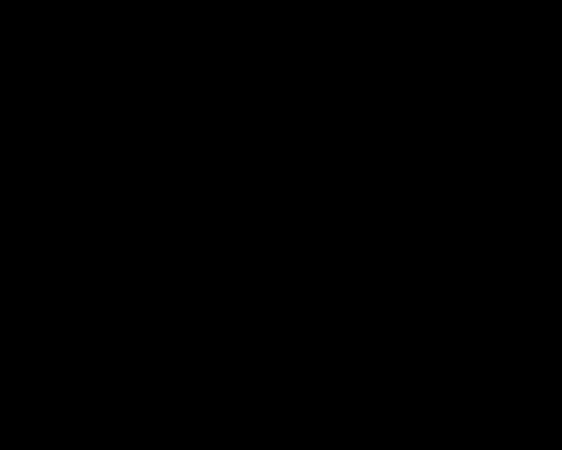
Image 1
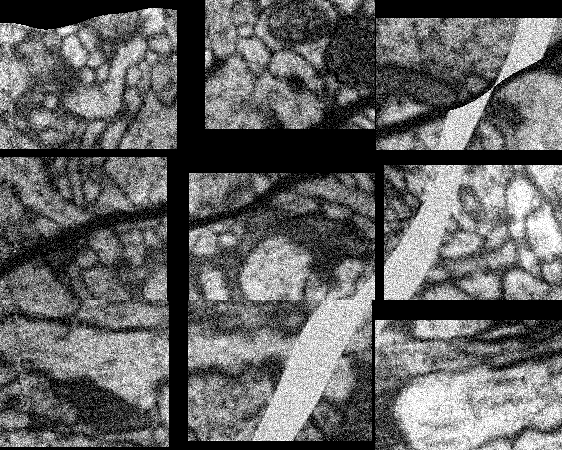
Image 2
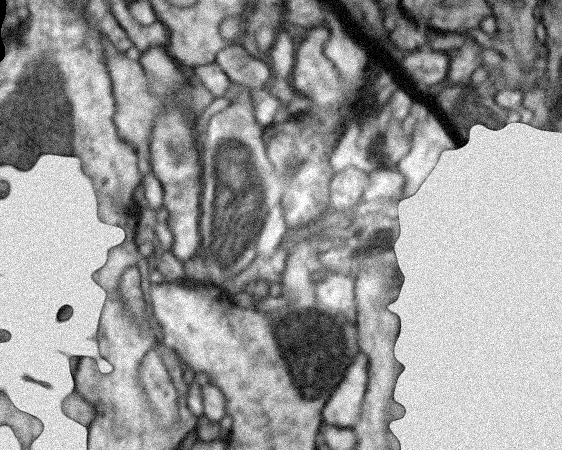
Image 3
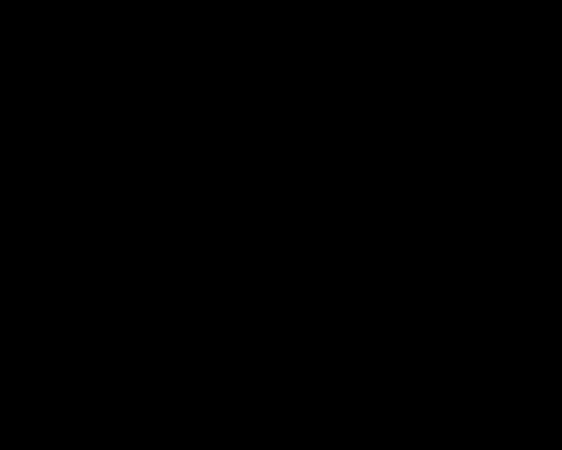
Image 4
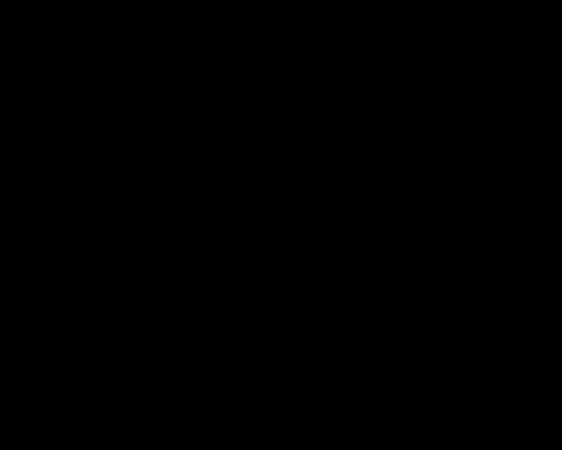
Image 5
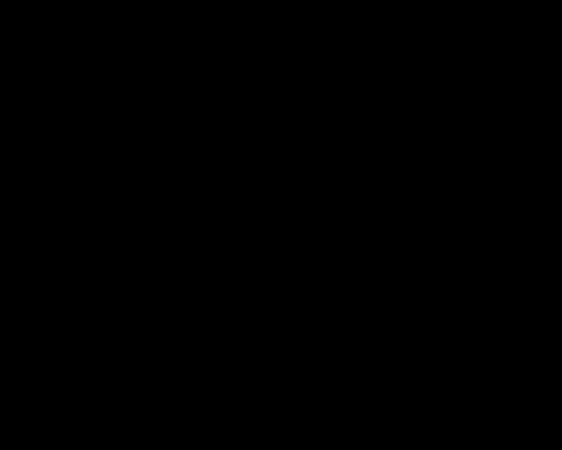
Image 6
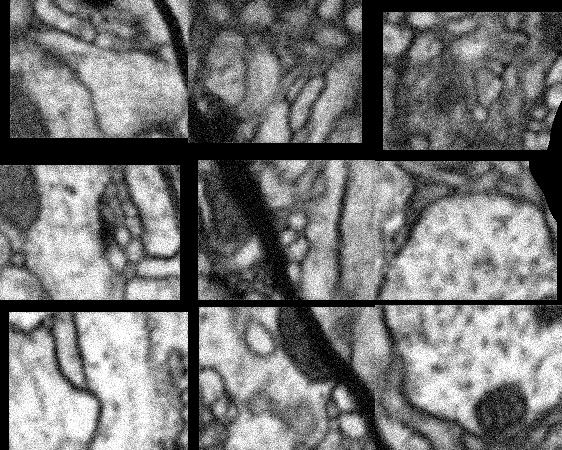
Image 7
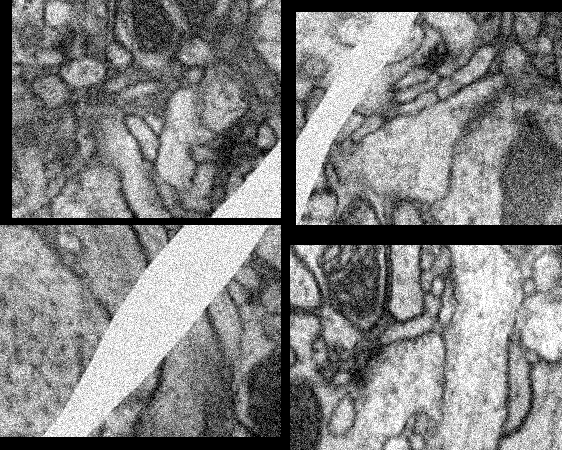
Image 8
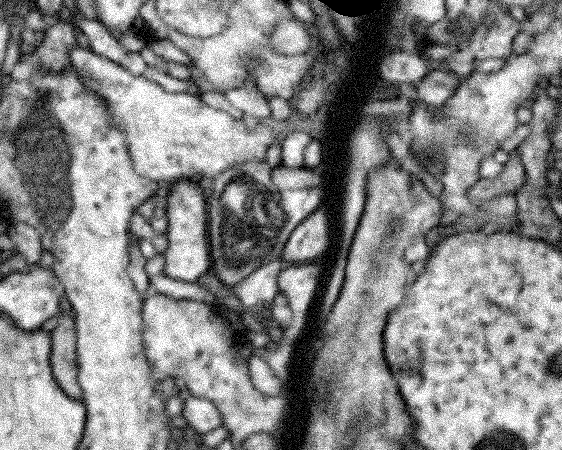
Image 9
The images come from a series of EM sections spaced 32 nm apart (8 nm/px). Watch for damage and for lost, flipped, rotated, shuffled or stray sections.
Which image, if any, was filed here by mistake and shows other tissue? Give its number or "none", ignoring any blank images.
2

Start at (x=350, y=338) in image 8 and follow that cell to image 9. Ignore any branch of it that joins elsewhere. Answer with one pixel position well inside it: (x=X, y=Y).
(x=257, y=291)

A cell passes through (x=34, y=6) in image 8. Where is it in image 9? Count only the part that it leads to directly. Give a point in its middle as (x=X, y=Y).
(x=478, y=30)

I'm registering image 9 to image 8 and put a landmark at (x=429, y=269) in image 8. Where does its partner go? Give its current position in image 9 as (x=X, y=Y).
(x=157, y=233)

